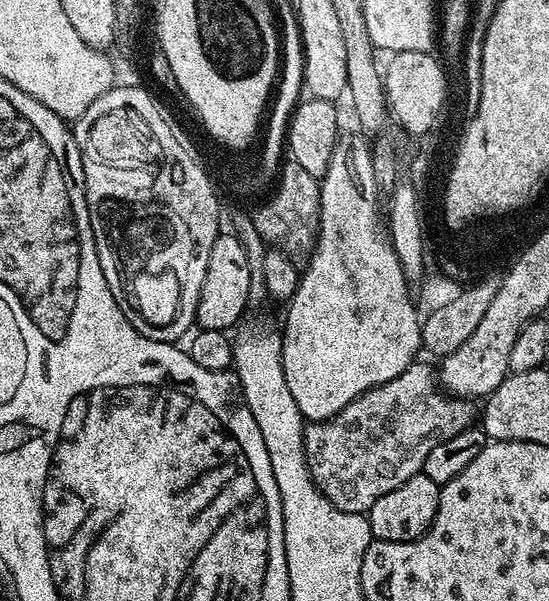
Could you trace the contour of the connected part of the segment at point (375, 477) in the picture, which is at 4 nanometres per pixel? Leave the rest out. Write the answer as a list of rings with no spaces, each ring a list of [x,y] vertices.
[[[414,362],[398,378],[390,378],[390,382],[380,384],[364,392],[350,406],[346,406],[329,420],[314,420],[304,425],[304,453],[312,480],[318,490],[338,510],[367,514],[374,502],[382,494],[390,494],[406,478],[416,476],[423,469],[426,454],[438,442],[446,438],[454,438],[462,430],[473,427],[478,412],[472,409],[473,401],[468,398],[453,396],[440,387],[437,377],[421,362]]]

